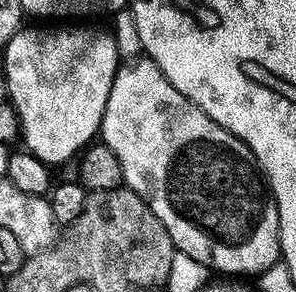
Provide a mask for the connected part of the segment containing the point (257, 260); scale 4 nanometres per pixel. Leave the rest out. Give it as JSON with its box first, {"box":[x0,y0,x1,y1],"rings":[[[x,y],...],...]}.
{"box":[101,56,280,276],"rings":[[[143,56],[138,60],[128,61],[126,64],[120,65],[115,71],[115,79],[111,85],[109,100],[105,104],[105,112],[103,113],[101,142],[102,145],[113,151],[118,151],[119,146],[123,146],[123,150],[120,149],[117,153],[117,164],[121,164],[126,189],[137,192],[137,196],[141,196],[141,200],[145,200],[145,204],[149,204],[153,216],[157,216],[157,220],[161,220],[161,224],[165,224],[165,232],[169,232],[178,253],[193,256],[193,260],[197,260],[206,266],[208,271],[215,273],[216,270],[219,274],[255,274],[254,276],[261,276],[265,271],[271,269],[276,262],[280,261],[277,204],[274,196],[271,195],[271,187],[267,185],[267,179],[263,177],[263,171],[259,169],[259,164],[255,161],[253,152],[241,139],[215,123],[204,110],[197,108],[185,96],[181,96],[181,92],[177,92],[177,88],[173,88],[173,84],[169,84],[167,77],[161,73],[157,64],[150,58]]]}

